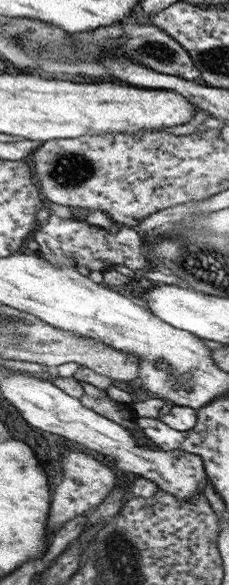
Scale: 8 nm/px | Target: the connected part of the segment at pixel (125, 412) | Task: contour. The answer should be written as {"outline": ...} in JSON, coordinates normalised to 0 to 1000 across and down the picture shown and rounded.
{"outline":[[[371,674],[345,679],[345,685],[354,685],[354,692],[371,694],[371,699],[397,699],[415,706],[441,708],[459,716],[493,720],[563,740],[572,737],[594,749],[598,744],[616,745],[620,735],[594,723],[607,713],[590,709],[568,692],[524,691],[480,680],[384,679]]]}

